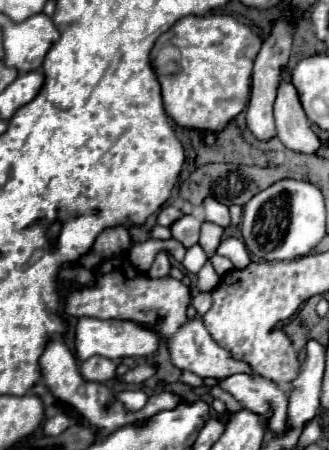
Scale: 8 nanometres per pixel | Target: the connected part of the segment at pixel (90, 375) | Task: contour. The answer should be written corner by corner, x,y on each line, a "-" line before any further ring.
92,356
90,360
84,360
80,364
80,374
92,382
106,382
116,376
116,368
118,368
118,364
114,360
108,360
102,356

